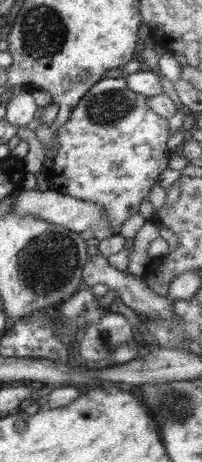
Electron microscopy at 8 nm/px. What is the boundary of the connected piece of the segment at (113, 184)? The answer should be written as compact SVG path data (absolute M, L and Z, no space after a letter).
M125 77L102 78L77 104L69 121L54 135L57 154L50 169L50 189L73 198L93 201L105 207L111 229L119 232L123 222L136 214L159 175L169 166L172 154L168 148L170 120L158 116L147 104L147 97L127 88Z

